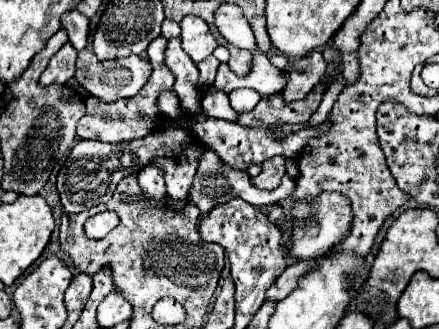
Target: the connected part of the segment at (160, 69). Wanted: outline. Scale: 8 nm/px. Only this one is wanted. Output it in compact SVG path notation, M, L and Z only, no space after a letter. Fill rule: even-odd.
M163 35L155 37L149 43L147 57L149 57L149 61L153 65L153 73L151 73L147 85L143 87L143 91L137 97L133 97L133 99L121 99L113 107L109 103L103 103L103 101L95 99L95 97L87 97L87 113L77 123L77 137L79 139L97 139L97 141L107 141L107 143L117 141L117 139L119 141L121 139L139 139L139 137L145 137L145 135L149 135L153 131L153 123L149 123L149 121L153 121L153 119L163 121L163 117L159 115L159 109L157 109L157 97L159 97L161 91L173 89L173 81L175 81L173 73L169 71L169 67L165 65L165 59L163 59L165 47L167 47L167 41L165 41ZM139 113L145 115L147 121L137 119Z

